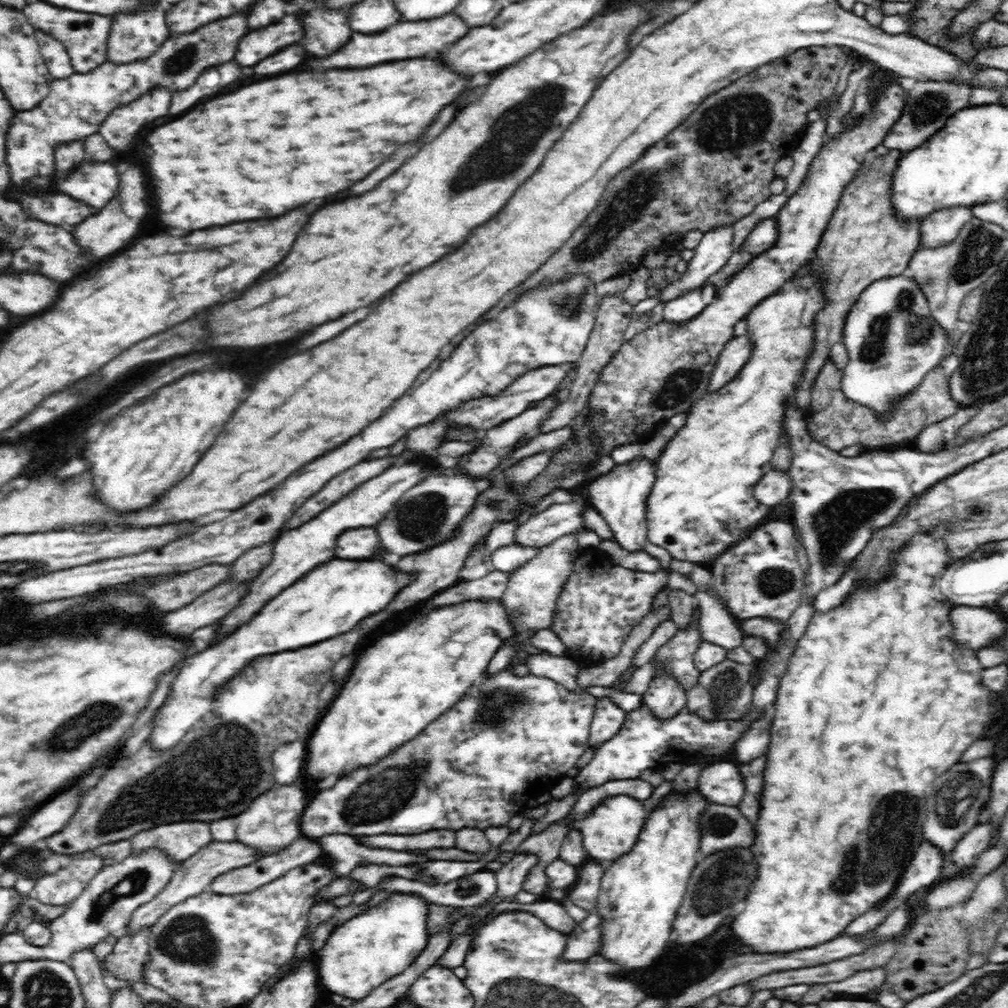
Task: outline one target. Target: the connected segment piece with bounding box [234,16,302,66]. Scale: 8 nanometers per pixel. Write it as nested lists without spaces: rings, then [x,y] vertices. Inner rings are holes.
[[[286,16],[274,26],[266,26],[262,30],[248,32],[236,50],[234,60],[240,66],[254,66],[270,54],[296,44],[302,38],[302,26],[298,26],[298,18]]]

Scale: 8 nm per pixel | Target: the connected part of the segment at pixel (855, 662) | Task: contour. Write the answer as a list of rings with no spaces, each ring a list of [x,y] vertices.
[[[916,538],[914,542],[910,542],[910,550],[906,550],[906,554],[902,554],[902,558],[898,558],[898,572],[894,570],[894,576],[890,578],[890,582],[884,582],[882,586],[878,586],[878,590],[856,590],[854,594],[850,594],[850,598],[830,610],[830,612],[824,612],[824,614],[818,614],[819,611],[816,611],[812,615],[812,620],[806,628],[806,634],[798,640],[798,648],[794,650],[794,658],[790,658],[790,664],[787,667],[786,675],[782,678],[780,683],[780,690],[778,691],[778,702],[774,704],[774,722],[772,722],[772,730],[770,730],[770,748],[766,752],[766,770],[764,770],[764,790],[762,790],[762,796],[760,796],[760,814],[758,814],[758,822],[756,822],[756,840],[754,840],[754,846],[750,848],[756,856],[756,864],[758,864],[758,878],[750,884],[750,896],[746,896],[746,910],[742,914],[738,914],[732,922],[732,932],[740,938],[742,944],[750,946],[754,952],[758,954],[778,954],[782,956],[782,952],[794,952],[794,950],[804,950],[804,948],[810,948],[810,946],[818,946],[818,944],[824,944],[824,942],[830,942],[842,935],[848,925],[851,924],[854,918],[858,918],[860,914],[868,912],[870,908],[874,908],[880,900],[884,900],[892,888],[896,887],[896,882],[899,882],[902,872],[902,864],[906,860],[908,854],[912,854],[912,850],[919,846],[919,844],[924,840],[923,838],[923,822],[925,821],[926,816],[926,802],[928,796],[934,792],[935,782],[938,775],[945,773],[950,767],[954,766],[960,758],[960,754],[972,744],[978,740],[978,736],[984,737],[984,732],[993,724],[993,721],[997,718],[997,715],[1001,712],[1001,708],[1004,706],[998,704],[998,698],[990,696],[991,692],[988,687],[982,686],[980,684],[980,672],[982,672],[981,665],[978,664],[976,656],[972,650],[964,650],[960,646],[956,646],[952,640],[948,640],[948,628],[950,628],[950,608],[944,598],[940,596],[940,576],[944,574],[946,570],[946,546],[942,546],[942,542],[938,542],[938,538]]]

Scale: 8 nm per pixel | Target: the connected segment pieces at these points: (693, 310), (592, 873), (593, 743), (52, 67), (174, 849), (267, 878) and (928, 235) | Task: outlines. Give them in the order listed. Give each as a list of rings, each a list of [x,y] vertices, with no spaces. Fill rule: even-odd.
[[[696,287],[664,304],[663,320],[683,323],[698,316],[705,310],[707,303],[702,297],[702,287]]]
[[[589,860],[578,866],[578,876],[575,884],[567,891],[569,899],[589,912],[597,906],[597,898],[601,890],[601,878],[604,876],[605,867],[598,862]],[[586,864],[586,866],[584,866]]]
[[[602,697],[597,702],[597,711],[590,725],[589,746],[597,748],[610,740],[620,730],[626,720],[626,714],[610,698]]]
[[[37,29],[36,37],[44,62],[55,79],[65,79],[75,73],[66,47],[53,36]]]
[[[202,821],[176,822],[138,832],[131,840],[131,856],[144,856],[150,849],[162,852],[171,864],[188,861],[213,841],[210,825]]]
[[[300,836],[292,845],[286,846],[280,853],[273,854],[270,857],[259,858],[252,864],[233,868],[228,872],[220,874],[210,883],[209,890],[222,895],[246,894],[272,882],[272,880],[276,880],[276,878],[280,878],[289,870],[310,864],[310,862],[322,856],[323,853],[323,849],[318,841],[306,836]]]
[[[970,208],[942,209],[920,222],[920,245],[946,246],[958,239],[964,224],[972,218]]]

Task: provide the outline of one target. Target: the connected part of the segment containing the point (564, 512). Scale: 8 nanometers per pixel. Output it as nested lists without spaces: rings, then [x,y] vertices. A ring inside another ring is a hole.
[[[570,498],[566,503],[554,503],[516,527],[515,542],[531,549],[541,549],[561,536],[575,533],[586,527],[583,510],[587,507],[585,498]]]

